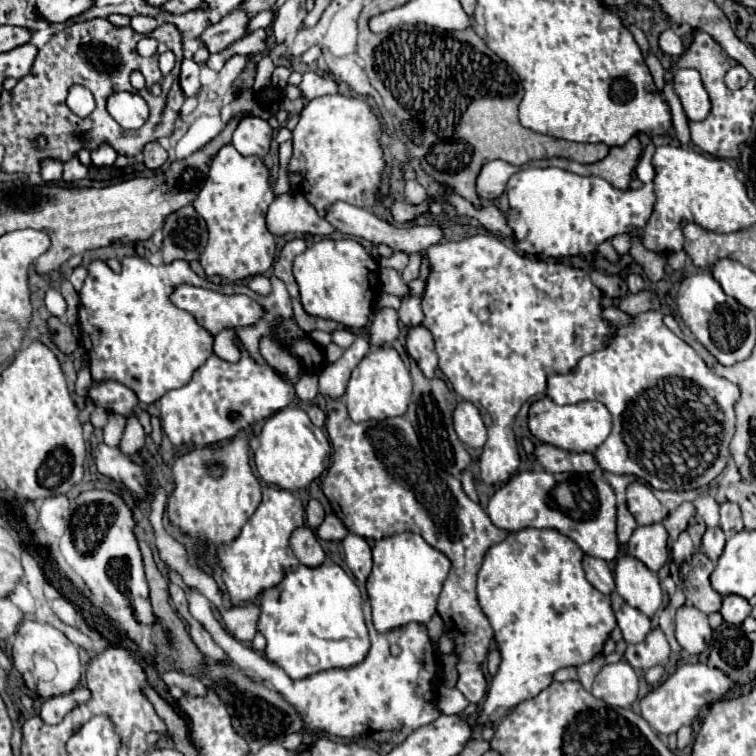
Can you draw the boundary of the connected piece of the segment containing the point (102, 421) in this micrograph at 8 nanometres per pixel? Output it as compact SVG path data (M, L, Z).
M96 406L90 417L90 423L95 428L104 428L108 422L109 412L102 407Z

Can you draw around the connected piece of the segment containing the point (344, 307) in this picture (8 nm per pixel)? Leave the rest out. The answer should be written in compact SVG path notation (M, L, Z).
M323 238L309 245L304 254L294 258L294 278L300 286L300 300L308 314L336 320L350 330L360 330L368 324L380 292L378 262L356 240Z

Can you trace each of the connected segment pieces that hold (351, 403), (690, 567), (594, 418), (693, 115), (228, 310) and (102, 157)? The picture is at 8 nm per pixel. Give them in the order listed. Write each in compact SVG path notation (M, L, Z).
M382 346L382 348L370 350L360 360L360 364L352 370L352 376L348 380L346 394L344 394L344 404L348 408L348 416L354 422L384 420L384 418L406 414L410 392L412 392L412 378L400 354L390 346Z
M696 552L692 560L680 566L680 578L686 588L686 598L704 614L718 612L722 606L722 596L710 584L710 572L714 572L714 562L706 554Z
M544 396L530 406L528 428L532 436L544 444L552 444L570 452L594 452L594 448L598 448L598 444L602 444L602 440L606 440L610 434L612 420L608 408L602 402L588 400L572 406L558 406L548 396Z
M694 68L678 70L674 76L674 90L682 100L688 120L704 120L710 114L710 98L698 70Z
M180 284L178 288L174 288L174 292L170 294L170 300L172 300L174 306L190 312L198 320L198 324L213 336L227 327L245 327L256 324L266 314L264 306L260 306L256 300L252 300L244 294L228 296L228 294L220 294L220 292L214 292L214 290L188 286L188 284Z
M102 142L98 146L98 150L92 152L92 162L96 166L112 166L116 162L116 158L118 158L118 152L114 152L110 142Z

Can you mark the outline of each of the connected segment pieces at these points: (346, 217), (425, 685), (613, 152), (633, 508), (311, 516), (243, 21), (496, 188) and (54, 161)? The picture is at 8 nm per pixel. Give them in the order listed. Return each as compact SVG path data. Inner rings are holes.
M336 202L334 206L330 206L326 212L326 220L342 234L360 236L372 244L386 244L394 252L406 252L406 254L418 252L418 254L424 254L424 258L426 258L426 250L442 240L442 230L438 226L408 226L408 228L396 226L396 224L390 224L388 220L376 216L372 210L364 210L364 208L346 204L346 202Z
M192 588L190 592L190 614L210 632L214 642L226 652L232 664L240 666L254 678L266 682L276 692L284 694L290 704L298 710L304 724L314 730L322 728L326 734L340 738L372 738L378 744L402 744L416 728L430 724L440 716L440 710L434 706L434 672L438 672L438 658L432 652L432 644L426 634L424 624L408 624L404 628L380 634L372 626L370 604L364 604L366 626L370 630L372 648L362 664L340 670L324 670L312 674L304 680L292 680L276 664L262 658L250 646L234 640L222 628L222 622L214 618L210 602Z
M634 136L624 148L610 148L610 154L604 160L594 162L594 164L580 164L580 162L572 162L566 158L546 158L546 160L538 160L532 164L540 168L556 166L556 168L580 174L580 176L598 176L610 182L614 188L626 190L630 186L640 152L642 152L642 146L638 138Z
M632 482L626 490L626 498L628 498L628 510L636 518L638 526L658 524L664 520L662 504L656 500L656 496L646 484Z
M310 500L308 506L306 506L306 526L308 528L318 528L324 520L324 508L318 500Z
M236 8L234 12L224 16L218 24L212 24L210 28L206 28L200 38L204 40L208 50L214 54L214 52L224 50L228 44L248 36L248 32L246 32L248 22L250 22L250 16L246 14L246 10Z
M492 160L482 166L480 176L476 180L478 196L484 200L494 200L506 190L508 178L516 172L516 166L504 162L504 160Z
M46 156L40 160L40 174L46 182L58 182L62 178L62 162L58 158Z

